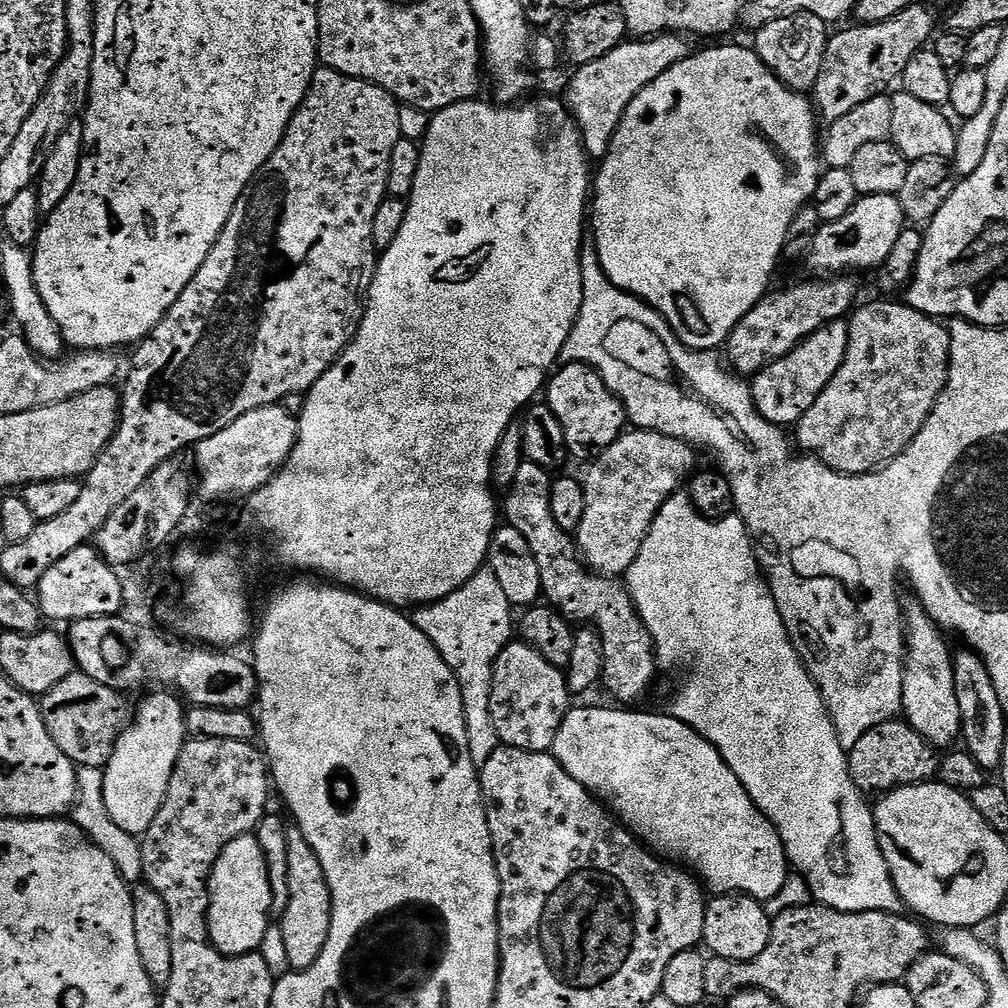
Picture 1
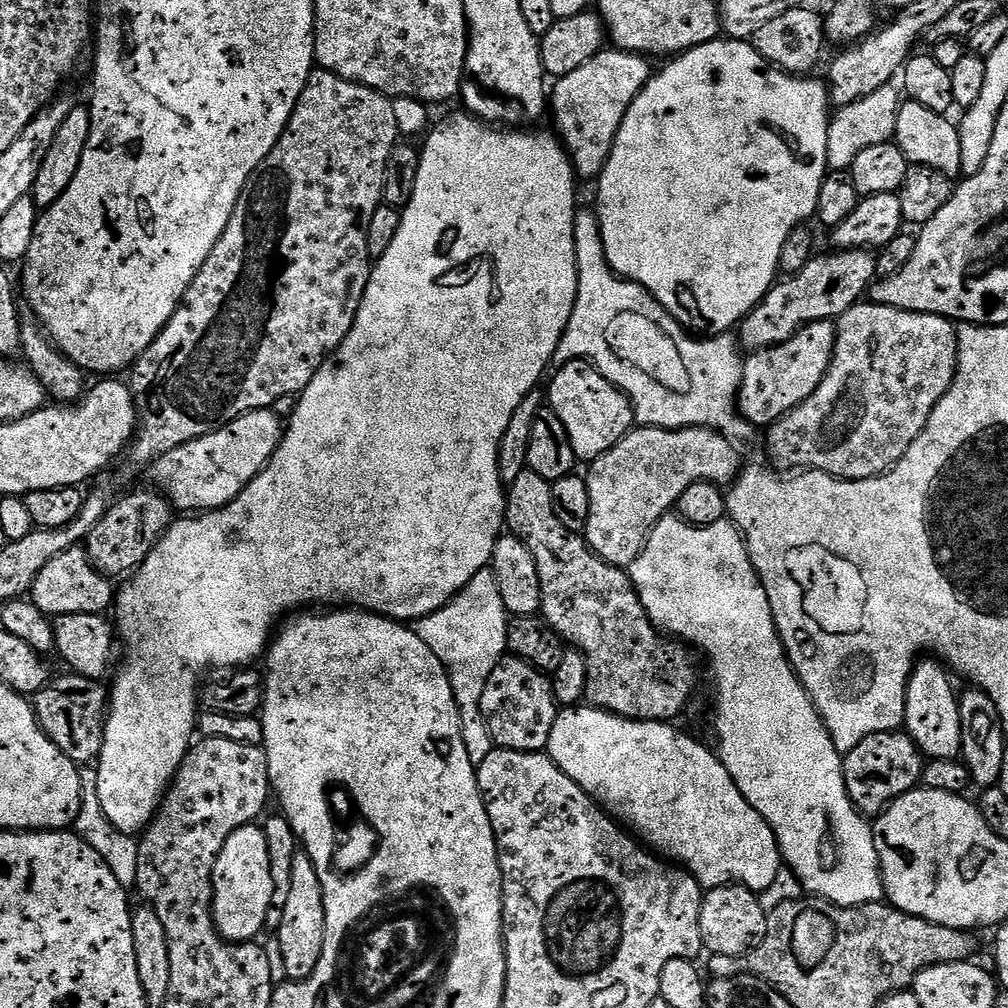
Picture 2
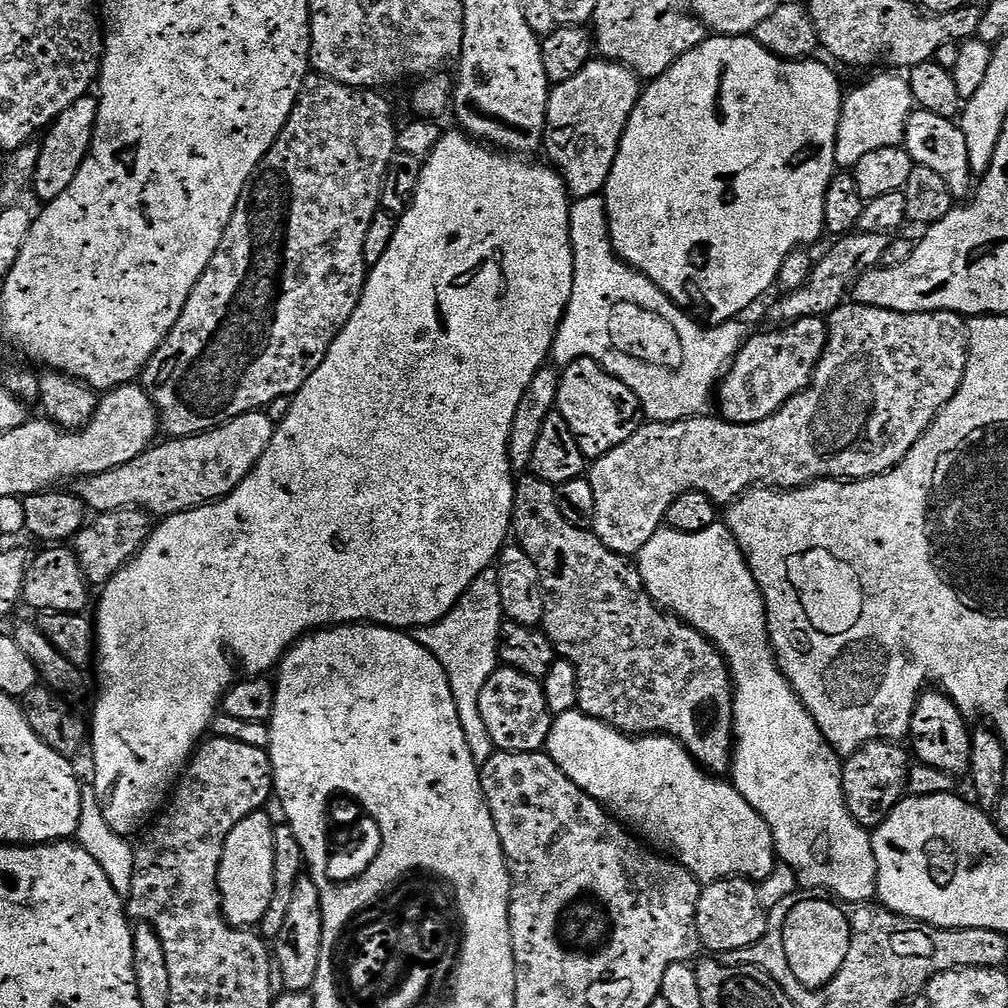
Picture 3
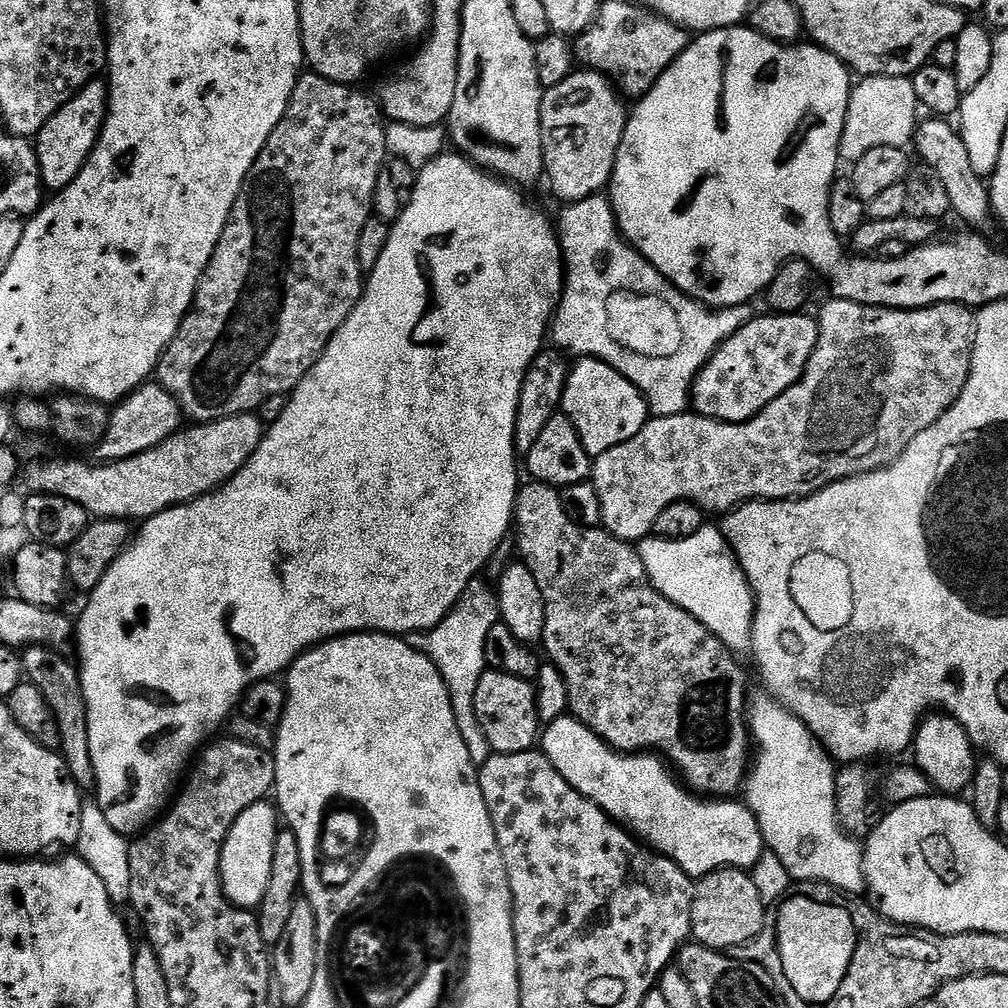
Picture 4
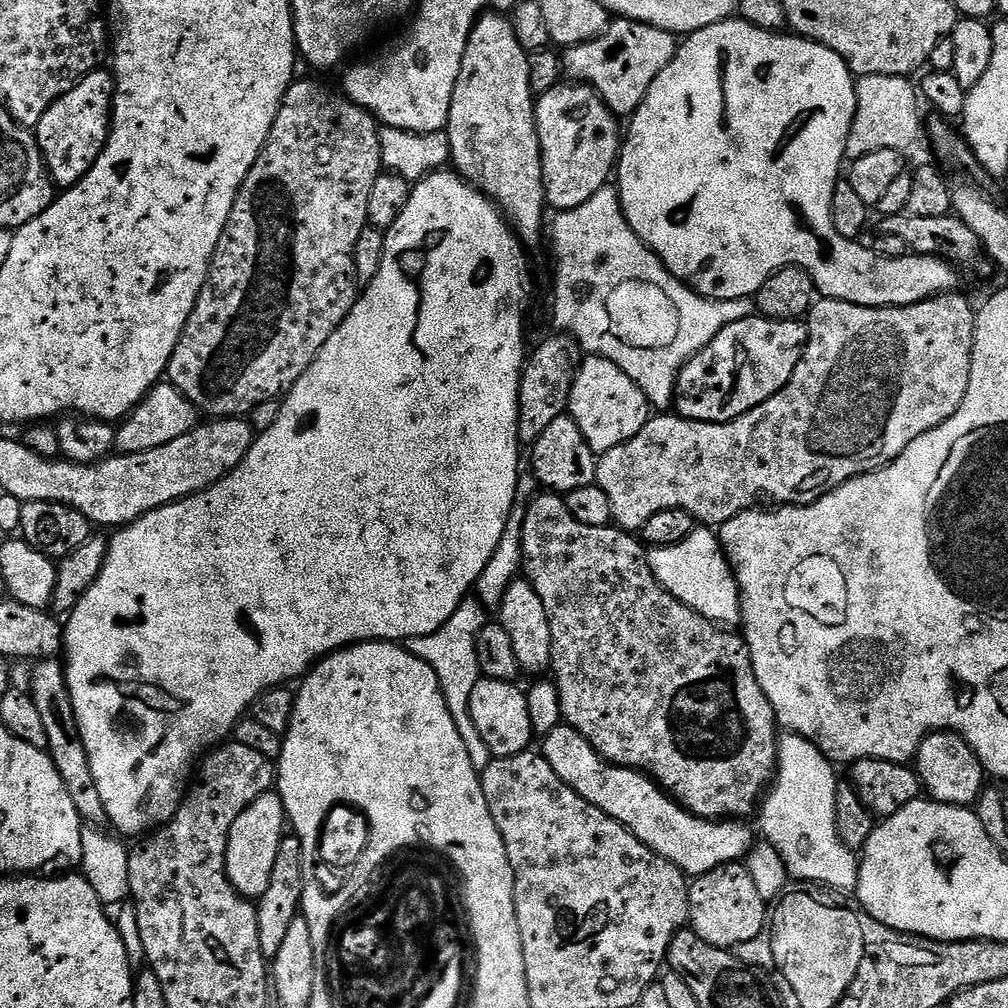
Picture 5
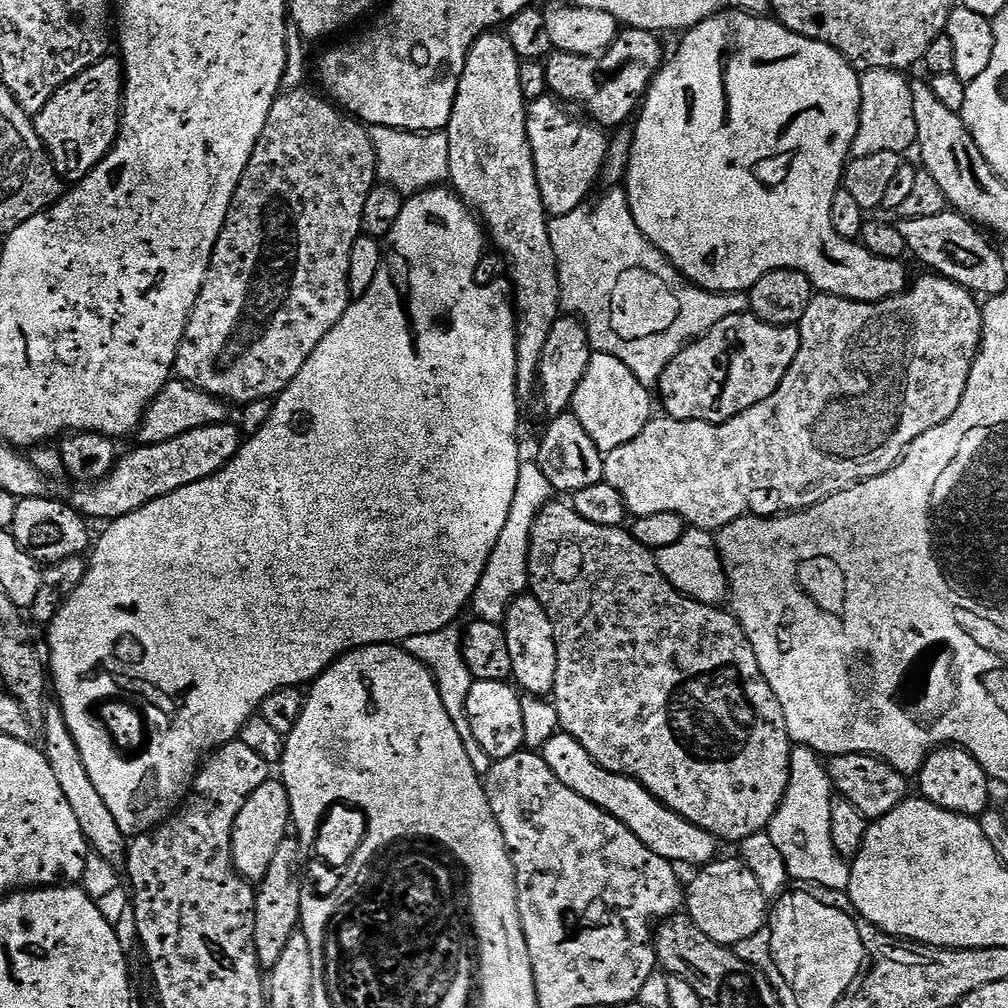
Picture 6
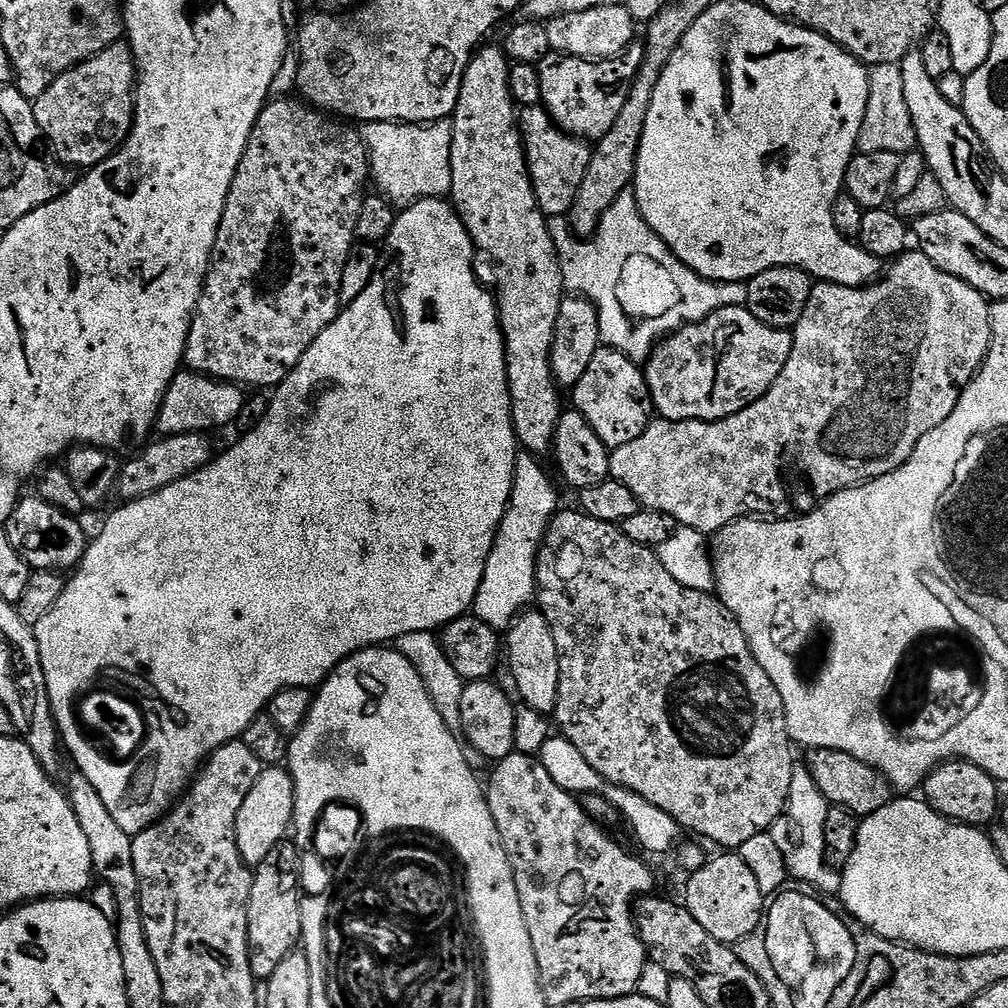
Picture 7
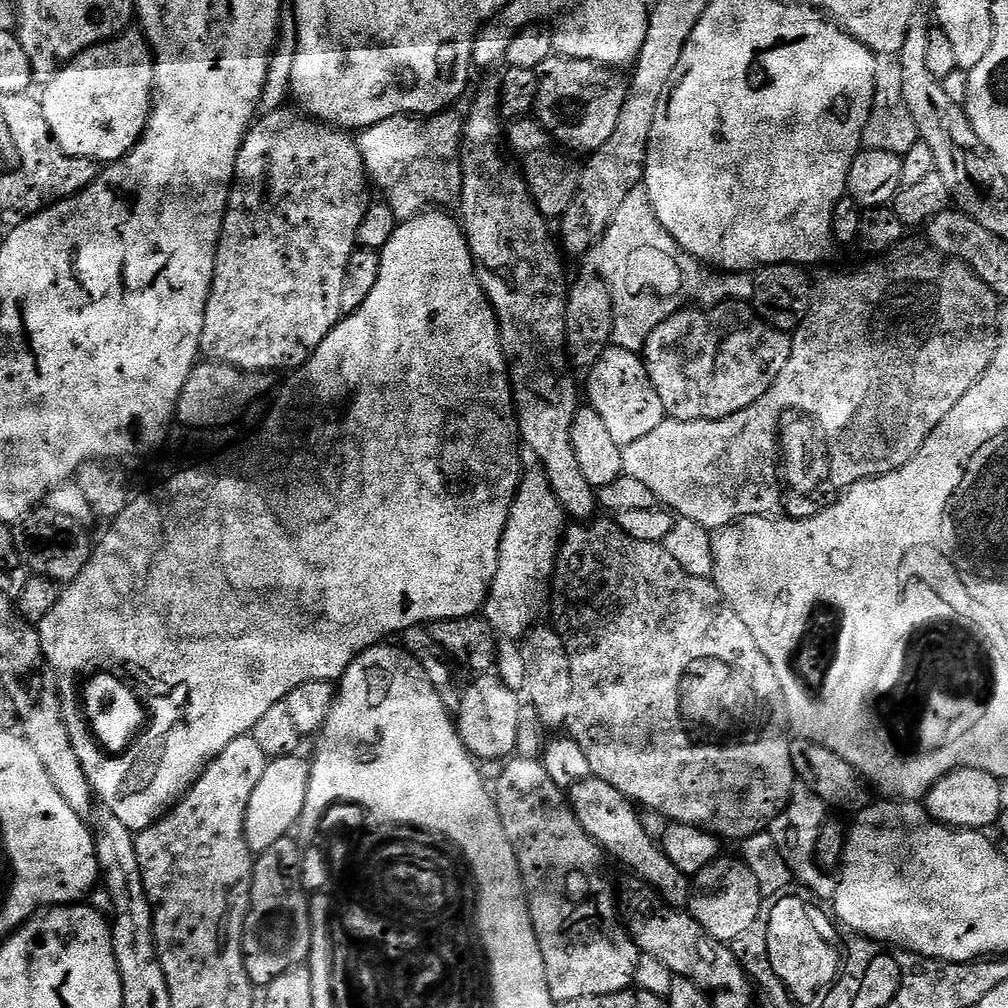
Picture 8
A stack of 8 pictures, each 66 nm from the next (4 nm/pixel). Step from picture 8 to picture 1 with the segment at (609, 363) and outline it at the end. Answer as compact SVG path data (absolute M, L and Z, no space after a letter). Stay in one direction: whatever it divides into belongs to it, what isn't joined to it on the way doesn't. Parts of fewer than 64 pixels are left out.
M566 364L551 373L546 384L546 403L548 408L562 422L562 434L566 434L569 457L576 456L583 462L605 452L618 437L626 431L624 404L602 382L595 370L586 364Z

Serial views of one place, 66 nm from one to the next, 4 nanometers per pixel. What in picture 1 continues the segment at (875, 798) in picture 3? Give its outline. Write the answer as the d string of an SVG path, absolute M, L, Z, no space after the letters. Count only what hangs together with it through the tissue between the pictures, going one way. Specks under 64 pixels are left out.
M903 719L887 720L874 730L866 730L848 752L850 778L861 792L887 794L895 788L931 781L938 772L938 752L927 744Z

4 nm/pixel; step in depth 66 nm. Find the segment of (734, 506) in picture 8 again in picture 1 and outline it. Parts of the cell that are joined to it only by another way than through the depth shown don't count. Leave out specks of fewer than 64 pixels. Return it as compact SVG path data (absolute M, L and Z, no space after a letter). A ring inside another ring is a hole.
M880 298L877 304L868 304L857 307L851 313L848 320L848 345L846 346L846 356L842 362L842 366L838 366L838 374L834 374L834 378L830 382L830 386L826 386L826 390L822 390L822 394L818 394L818 402L814 402L814 406L810 406L810 410L806 410L806 414L802 414L802 418L794 425L794 440L798 445L801 453L809 456L815 456L817 460L821 460L826 466L830 466L845 476L864 476L868 472L874 472L890 463L896 456L901 456L906 450L906 446L910 446L910 442L922 430L922 426L926 422L926 418L934 410L934 406L938 402L938 398L942 394L942 390L948 381L948 363L950 362L950 334L947 327L939 319L922 314L918 310L914 310L906 302L900 304L891 304L891 299ZM628 430L587 465L588 473L582 476L586 514L582 514L582 526L574 539L591 571L605 578L620 578L627 573L660 508L697 471L696 456L697 449L684 440L647 430Z

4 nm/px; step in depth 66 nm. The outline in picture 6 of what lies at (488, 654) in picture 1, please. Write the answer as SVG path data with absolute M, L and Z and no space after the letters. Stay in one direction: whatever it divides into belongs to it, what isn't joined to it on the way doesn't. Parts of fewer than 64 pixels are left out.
M449 626L442 630L434 630L434 634L418 634L414 638L403 641L402 647L405 652L418 658L418 662L422 662L432 671L432 677L438 686L438 694L442 694L442 706L446 706L446 714L450 714L450 722L454 722L454 730L458 730L466 746L466 755L469 756L476 773L481 778L487 776L494 762L490 754L486 754L486 750L478 746L478 741L474 739L474 730L470 730L470 718L466 718L466 698L470 694L473 678L466 666L464 637L461 629Z

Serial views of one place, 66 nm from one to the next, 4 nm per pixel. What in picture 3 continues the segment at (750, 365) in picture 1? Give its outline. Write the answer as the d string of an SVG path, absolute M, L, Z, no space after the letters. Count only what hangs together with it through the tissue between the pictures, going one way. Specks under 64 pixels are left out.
M850 232L839 237L836 244L824 257L817 259L812 266L807 282L798 290L785 292L780 301L772 308L772 316L777 320L777 325L787 326L795 324L802 318L811 316L827 316L849 299L852 286L860 275L871 272L880 264L882 254L890 242L889 237L882 232Z

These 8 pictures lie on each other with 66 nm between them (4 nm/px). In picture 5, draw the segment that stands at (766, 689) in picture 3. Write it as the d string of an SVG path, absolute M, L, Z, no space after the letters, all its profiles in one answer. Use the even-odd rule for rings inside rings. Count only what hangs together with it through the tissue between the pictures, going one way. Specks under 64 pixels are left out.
M697 527L682 542L674 546L648 548L646 552L648 565L658 582L678 602L690 606L698 614L721 626L736 626L741 623L740 618L740 588L736 585L736 576L732 567L724 557L724 549L715 531L707 527ZM784 734L779 737L780 749L776 755L775 777L758 809L763 839L774 846L781 855L789 877L796 882L823 884L826 888L837 890L855 889L860 873L860 861L853 849L847 848L836 829L834 798L838 777L833 761L821 752L820 747L805 737Z

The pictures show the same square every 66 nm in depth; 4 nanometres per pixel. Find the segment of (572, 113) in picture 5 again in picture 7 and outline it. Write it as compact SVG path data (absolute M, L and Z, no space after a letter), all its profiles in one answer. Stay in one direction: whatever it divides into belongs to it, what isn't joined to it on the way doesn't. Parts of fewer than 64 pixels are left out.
M543 106L520 108L518 123L520 138L524 142L524 157L528 159L528 175L532 177L538 206L545 217L567 217L578 198L582 178L586 178L586 170L592 161L589 141L566 134L552 121L548 109Z

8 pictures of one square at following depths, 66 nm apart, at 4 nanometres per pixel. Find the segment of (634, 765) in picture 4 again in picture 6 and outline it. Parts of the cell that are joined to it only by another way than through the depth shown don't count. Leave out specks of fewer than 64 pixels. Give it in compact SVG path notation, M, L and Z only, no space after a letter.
M559 731L554 738L550 738L550 742L546 742L542 749L542 755L546 766L550 766L562 786L569 786L574 794L582 794L582 798L606 809L609 814L622 821L644 845L649 846L654 854L675 864L682 863L682 860L686 864L696 864L695 866L703 866L715 859L718 844L714 836L670 811L636 780L616 775L598 766L594 758L590 758L590 754L582 750L580 743L565 732Z

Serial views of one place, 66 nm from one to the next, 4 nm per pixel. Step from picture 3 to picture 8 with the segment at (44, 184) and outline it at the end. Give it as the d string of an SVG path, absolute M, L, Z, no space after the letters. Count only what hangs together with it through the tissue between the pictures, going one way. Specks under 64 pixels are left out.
M128 38L70 66L38 96L53 144L67 156L90 158L104 166L121 160L148 129L152 103L142 94L145 80L141 54Z

